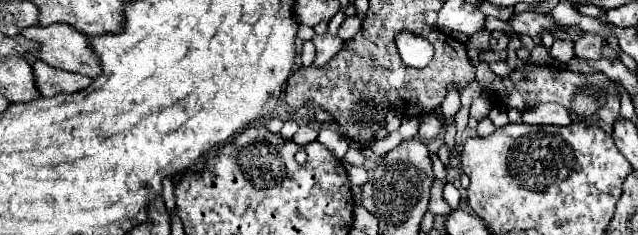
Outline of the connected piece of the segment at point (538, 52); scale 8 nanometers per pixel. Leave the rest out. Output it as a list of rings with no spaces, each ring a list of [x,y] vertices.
[[[540,45],[540,47],[534,47],[532,51],[530,51],[530,63],[532,65],[550,65],[552,63],[552,57],[548,55],[548,49],[544,47],[544,45]]]

